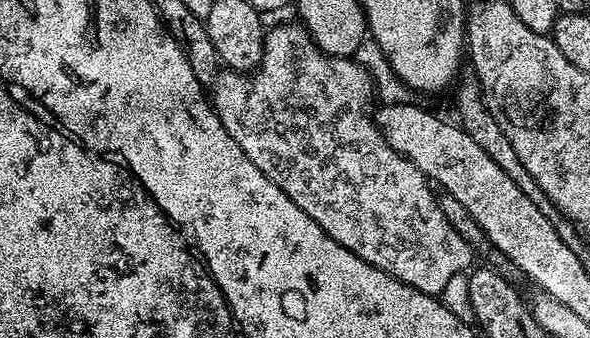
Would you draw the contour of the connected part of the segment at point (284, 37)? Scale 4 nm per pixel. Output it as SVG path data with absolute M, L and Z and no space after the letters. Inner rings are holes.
M295 21L283 23L280 27L275 27L272 31L270 28L266 32L263 41L263 60L259 62L259 66L254 71L247 74L230 69L220 70L219 75L215 78L213 90L215 90L215 95L213 91L213 106L217 117L221 121L221 125L225 125L229 137L233 137L233 141L237 141L237 145L241 145L245 157L249 157L249 161L253 161L253 165L257 165L257 169L261 169L261 173L265 173L265 177L269 177L269 181L273 181L273 185L280 187L294 203L301 209L305 209L305 213L309 213L309 217L313 217L313 221L317 221L317 225L321 225L321 229L325 229L325 233L329 233L329 237L333 237L333 241L345 245L345 249L357 253L357 257L361 257L361 261L369 261L369 265L397 277L405 285L426 295L436 297L442 296L445 285L449 285L450 278L464 274L472 266L473 247L446 220L439 208L436 192L431 192L433 190L432 184L408 159L398 155L380 135L379 128L375 126L373 118L373 106L371 107L371 102L376 102L377 99L375 85L371 82L370 73L355 62L354 58L339 59L335 55L325 55L312 41L310 33L302 25Z

